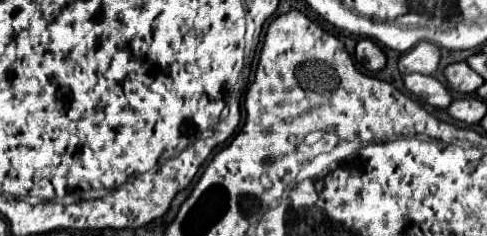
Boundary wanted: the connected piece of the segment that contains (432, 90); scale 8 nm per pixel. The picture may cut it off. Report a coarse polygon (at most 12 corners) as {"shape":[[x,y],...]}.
{"shape":[[405,75],[405,87],[433,107],[447,109],[449,89],[431,75]]}

